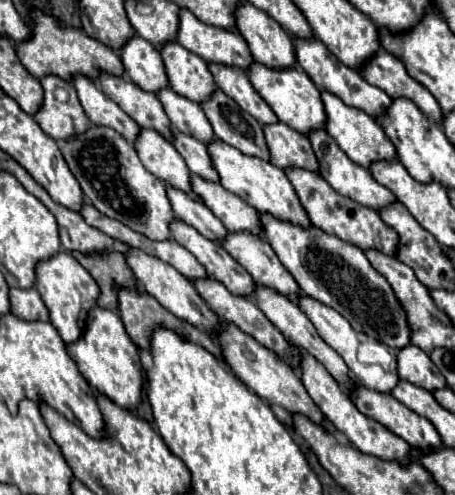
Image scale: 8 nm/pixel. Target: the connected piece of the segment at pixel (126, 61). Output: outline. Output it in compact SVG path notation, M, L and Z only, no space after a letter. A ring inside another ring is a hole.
M133 34L121 46L119 58L125 66L125 76L129 76L143 90L159 92L159 88L165 88L169 84L159 50L139 34Z

